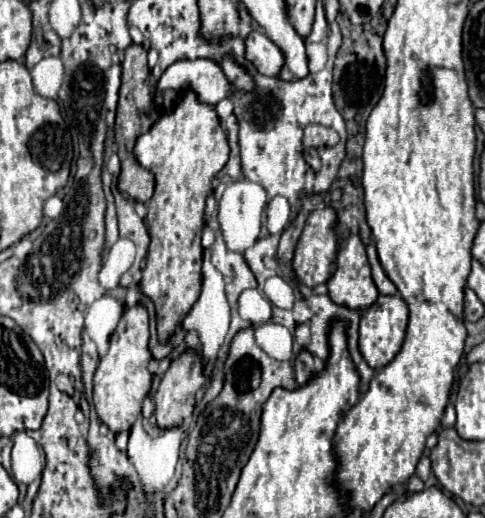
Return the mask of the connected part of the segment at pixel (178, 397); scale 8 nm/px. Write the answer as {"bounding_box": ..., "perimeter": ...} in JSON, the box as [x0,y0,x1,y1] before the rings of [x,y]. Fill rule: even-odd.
{"bounding_box":[154,350,208,428],"perimeter":[[[186,350],[182,352],[176,360],[170,362],[170,368],[162,376],[162,382],[154,394],[154,404],[156,404],[156,422],[162,428],[172,428],[180,426],[186,416],[192,416],[192,410],[196,406],[196,392],[208,382],[208,376],[204,372],[204,362],[200,352]]]}

